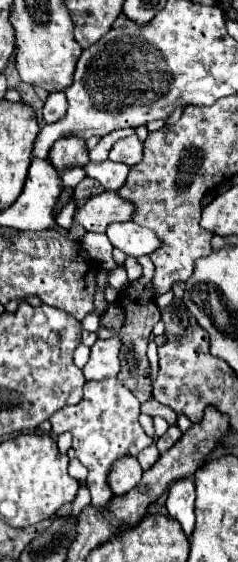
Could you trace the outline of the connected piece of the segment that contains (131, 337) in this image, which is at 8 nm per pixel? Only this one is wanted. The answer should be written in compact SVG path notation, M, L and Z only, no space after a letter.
M139 257L137 259L143 267L143 277L135 283L135 285L129 285L127 289L123 289L119 293L119 305L125 309L127 313L127 321L125 321L125 327L119 331L119 333L113 333L113 335L119 335L119 339L123 339L123 355L121 355L121 373L119 373L119 381L131 389L131 393L141 401L145 403L147 399L153 397L153 387L151 387L151 379L149 379L149 361L147 361L147 343L149 343L149 335L151 335L151 329L155 323L159 323L161 319L161 313L153 301L153 291L151 291L151 275L153 275L153 263L149 257Z

